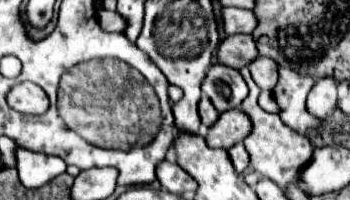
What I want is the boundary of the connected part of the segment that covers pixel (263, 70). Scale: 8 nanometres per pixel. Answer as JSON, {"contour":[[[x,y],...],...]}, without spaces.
{"contour":[[[258,56],[248,68],[260,90],[268,90],[268,92],[274,90],[276,82],[278,82],[278,64],[274,60],[270,60],[266,56]]]}

